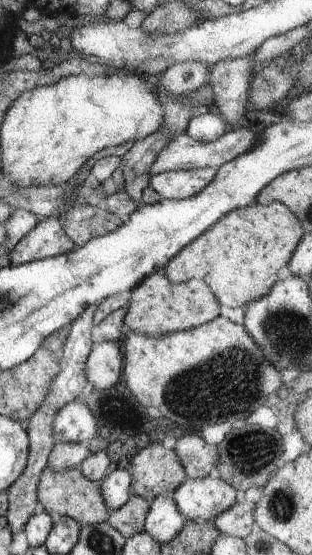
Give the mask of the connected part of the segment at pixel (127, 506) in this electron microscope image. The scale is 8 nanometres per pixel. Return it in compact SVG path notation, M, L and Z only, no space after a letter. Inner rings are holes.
M131 494L120 508L109 511L107 521L127 539L144 531L148 509L149 502L145 498Z

